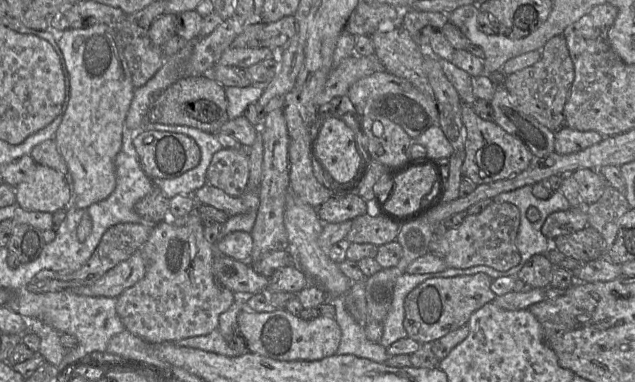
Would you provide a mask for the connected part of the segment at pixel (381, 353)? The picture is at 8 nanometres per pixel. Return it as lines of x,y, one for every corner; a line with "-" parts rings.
329,298
326,303
331,303
335,310
335,321
341,330
341,341
337,349
338,355
354,355
358,358
364,358
376,363
384,364
388,359
387,350
379,343
371,342
364,331
364,327
355,321
355,319
347,311
343,298

